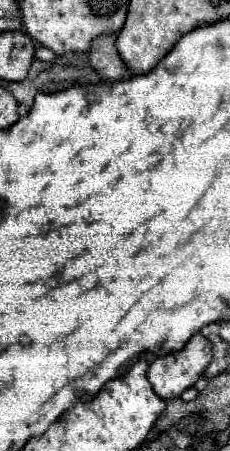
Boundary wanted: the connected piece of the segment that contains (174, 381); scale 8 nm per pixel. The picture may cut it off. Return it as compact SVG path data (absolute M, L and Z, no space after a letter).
M194 334L188 342L188 346L184 350L180 350L178 354L170 354L170 356L162 356L156 358L150 368L148 368L148 380L154 388L154 392L162 398L162 400L170 400L170 398L178 398L184 390L192 388L196 384L196 380L202 376L202 372L206 370L206 366L210 364L210 342L202 336L202 334Z

